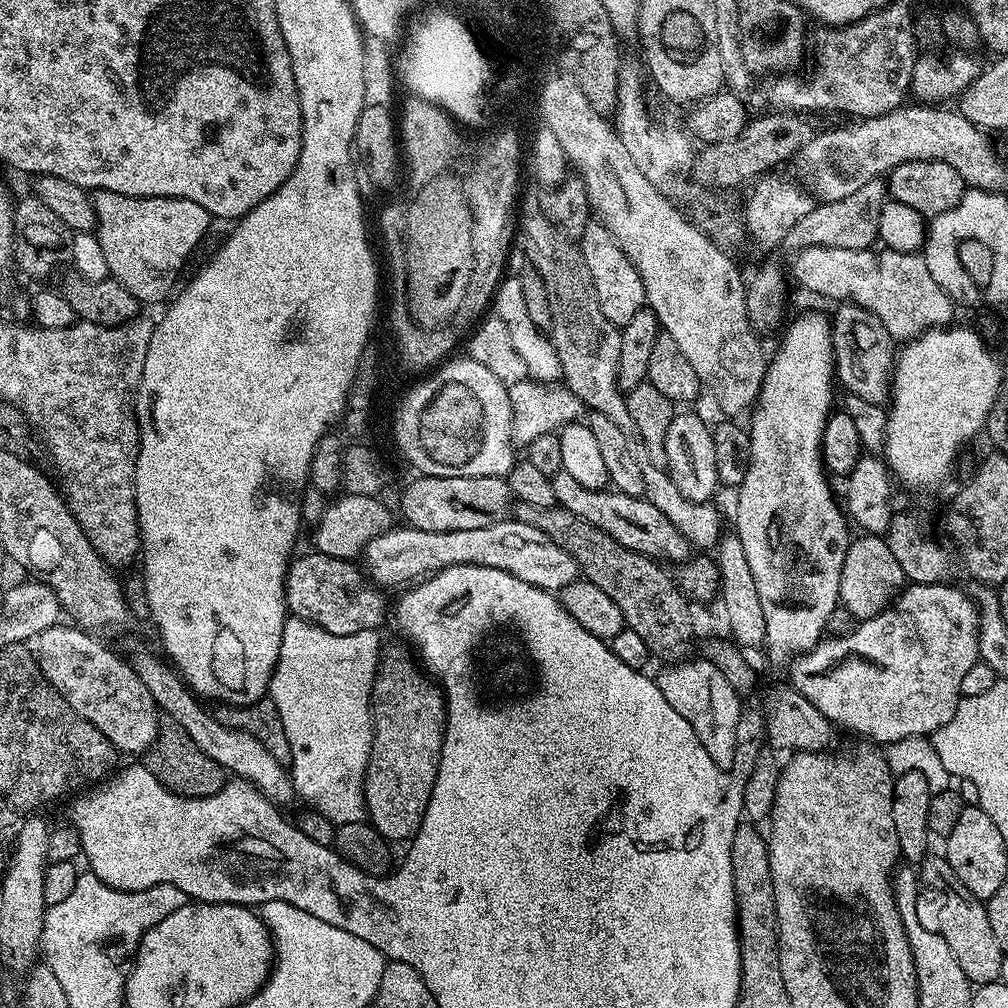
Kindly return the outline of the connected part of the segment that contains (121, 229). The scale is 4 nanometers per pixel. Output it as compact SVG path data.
M102 191L93 195L93 204L96 216L94 234L105 255L108 273L144 306L156 304L169 294L184 260L199 246L208 232L208 223L214 220L205 208L198 206L198 202L186 199L134 197Z

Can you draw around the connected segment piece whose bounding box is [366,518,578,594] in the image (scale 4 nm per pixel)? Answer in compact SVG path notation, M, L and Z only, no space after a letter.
M505 518L478 530L435 532L417 530L411 526L403 527L393 527L392 531L371 540L366 549L368 564L380 575L381 585L400 584L408 579L411 581L425 574L441 572L455 564L474 564L490 566L494 570L506 570L514 574L514 578L530 582L530 586L538 586L553 594L558 594L566 586L570 586L570 582L578 579L574 558L570 558L570 554L566 554L562 546L542 534L542 530L534 530L534 526L526 526L526 522L518 522L514 518Z

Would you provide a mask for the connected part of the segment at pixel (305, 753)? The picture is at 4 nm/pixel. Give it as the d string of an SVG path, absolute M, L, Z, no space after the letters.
M289 618L284 622L284 633L280 643L280 657L276 663L276 668L272 672L272 681L268 684L267 695L278 706L278 718L282 718L282 726L286 729L286 738L290 742L290 775L292 787L297 793L300 792L308 799L312 800L312 808L322 813L333 822L343 822L346 820L363 820L366 816L364 806L364 771L368 768L368 759L372 753L372 684L376 681L376 669L378 661L381 659L380 635L374 628L358 630L358 634L346 634L339 636L319 628L308 620L299 618Z

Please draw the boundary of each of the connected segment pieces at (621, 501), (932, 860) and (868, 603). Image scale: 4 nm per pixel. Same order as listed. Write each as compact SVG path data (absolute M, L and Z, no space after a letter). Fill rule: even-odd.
M561 470L552 476L554 486L554 498L559 507L570 510L570 514L578 514L581 518L590 522L590 526L598 526L602 534L610 534L614 542L626 546L626 550L634 550L638 554L648 556L657 562L664 560L680 560L687 562L693 559L694 545L654 506L647 498L622 494L607 487L602 489L587 489L581 483L573 479L573 475Z
M929 854L918 864L918 884L916 889L916 913L918 922L926 926L934 934L942 934L954 958L958 958L958 966L962 966L962 974L966 974L973 986L999 981L1002 962L1006 953L994 939L994 930L990 930L990 918L985 901L979 900L954 874L947 860L940 854Z
M862 534L849 543L839 582L839 603L857 621L869 620L884 611L906 586L904 571L878 534Z

